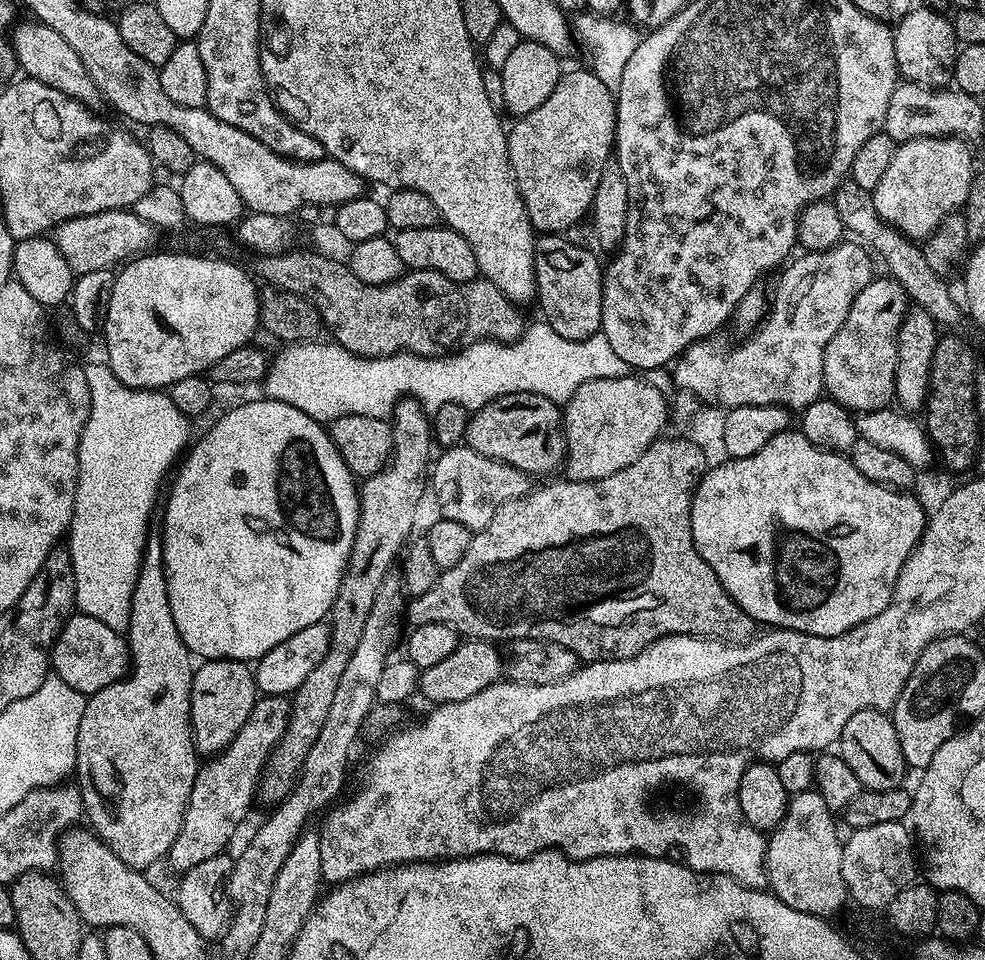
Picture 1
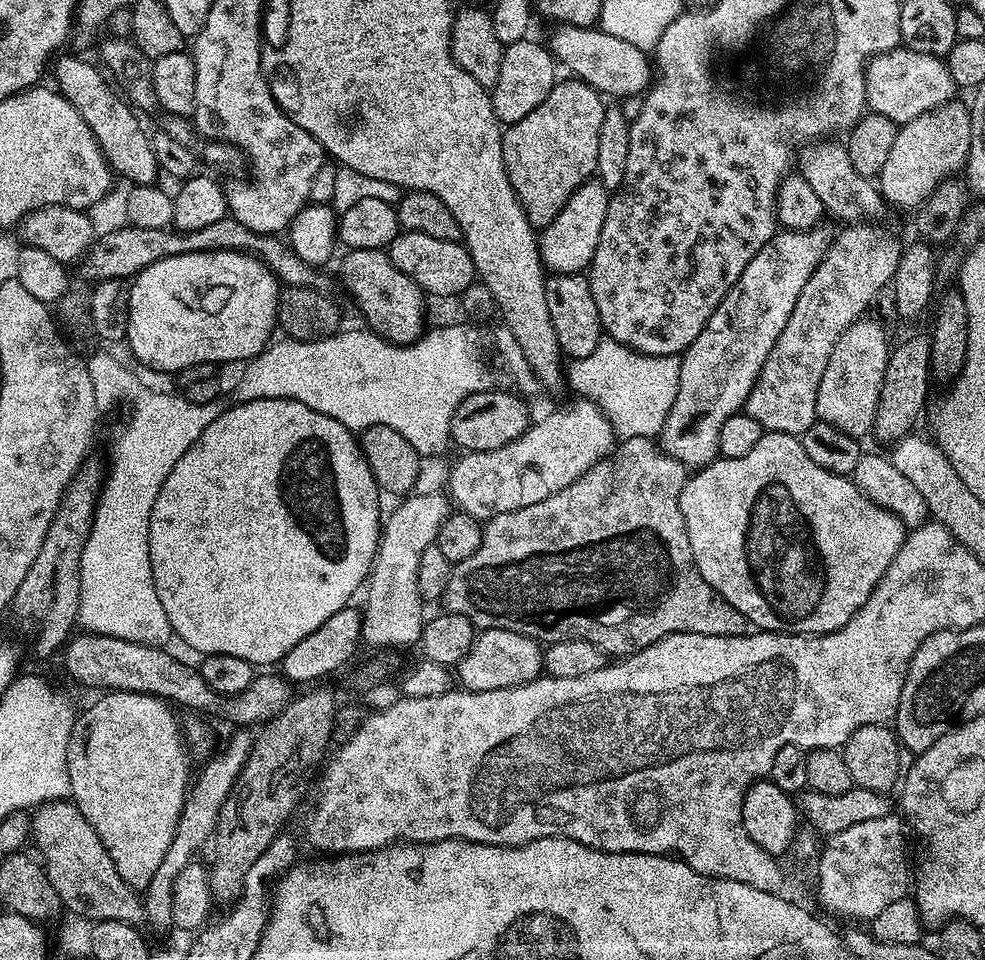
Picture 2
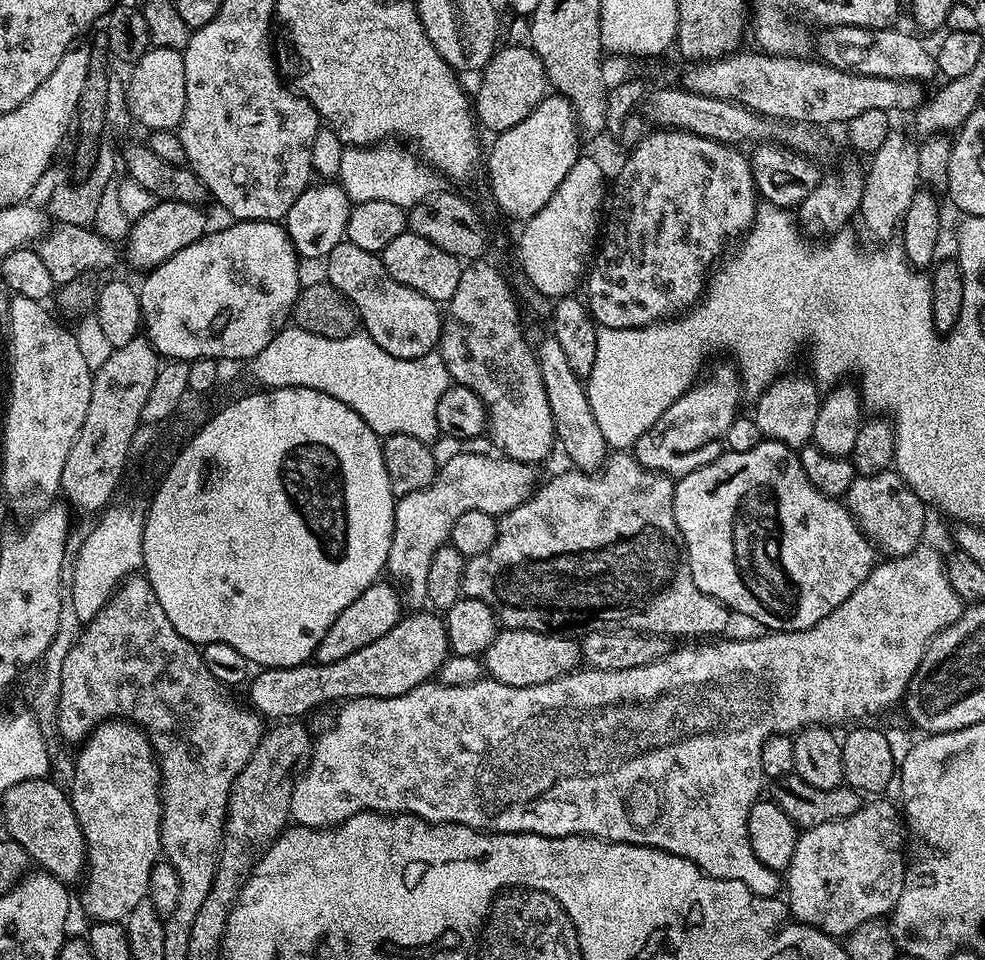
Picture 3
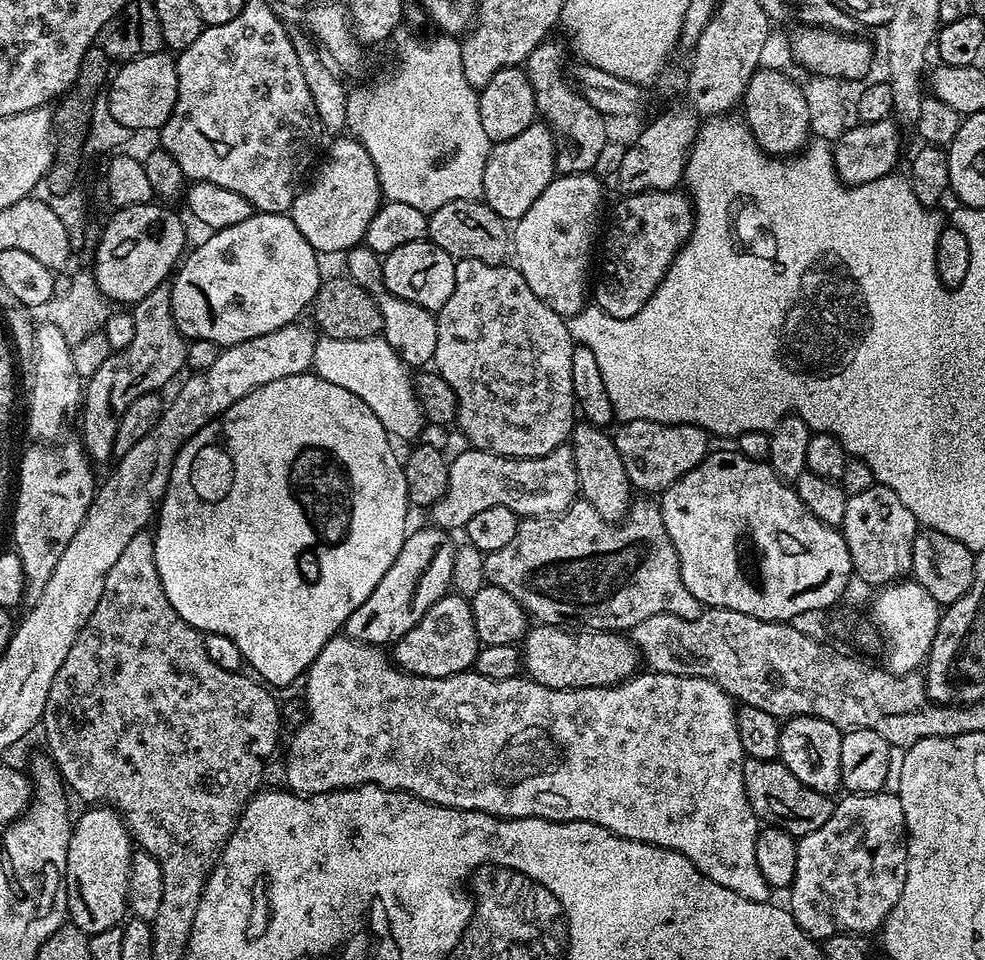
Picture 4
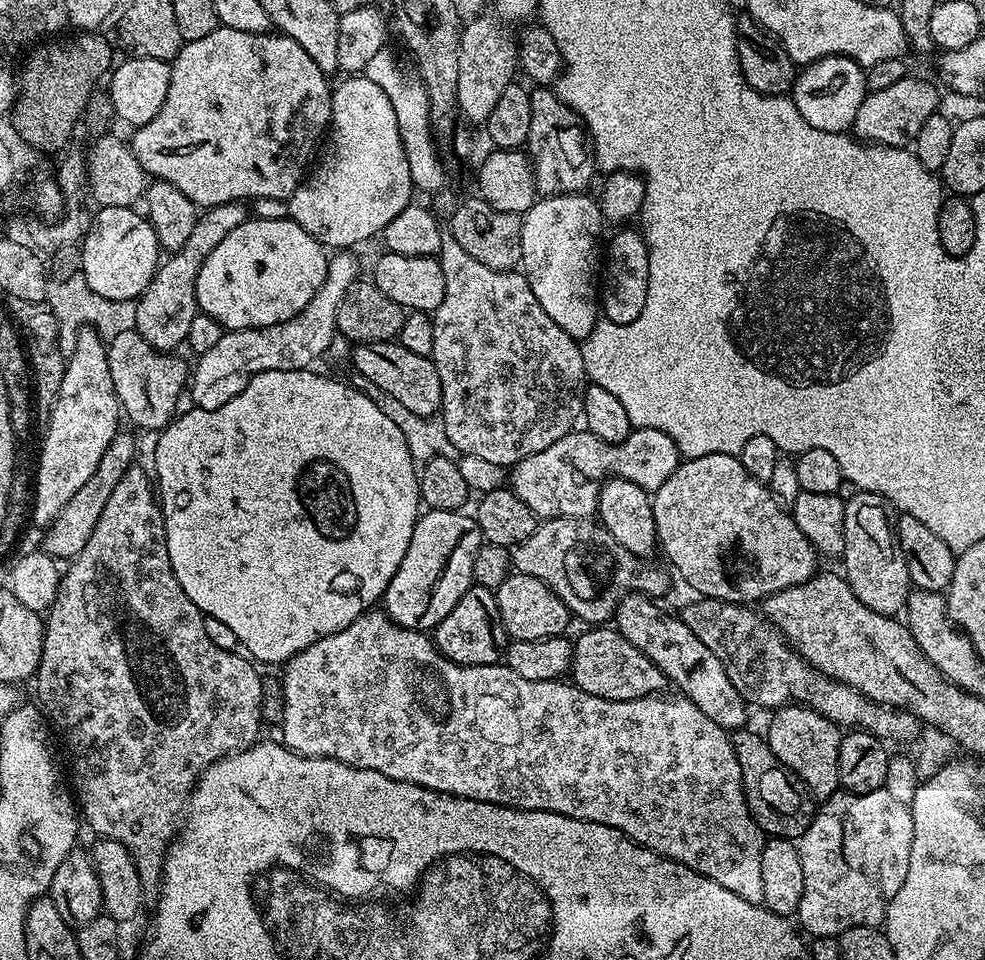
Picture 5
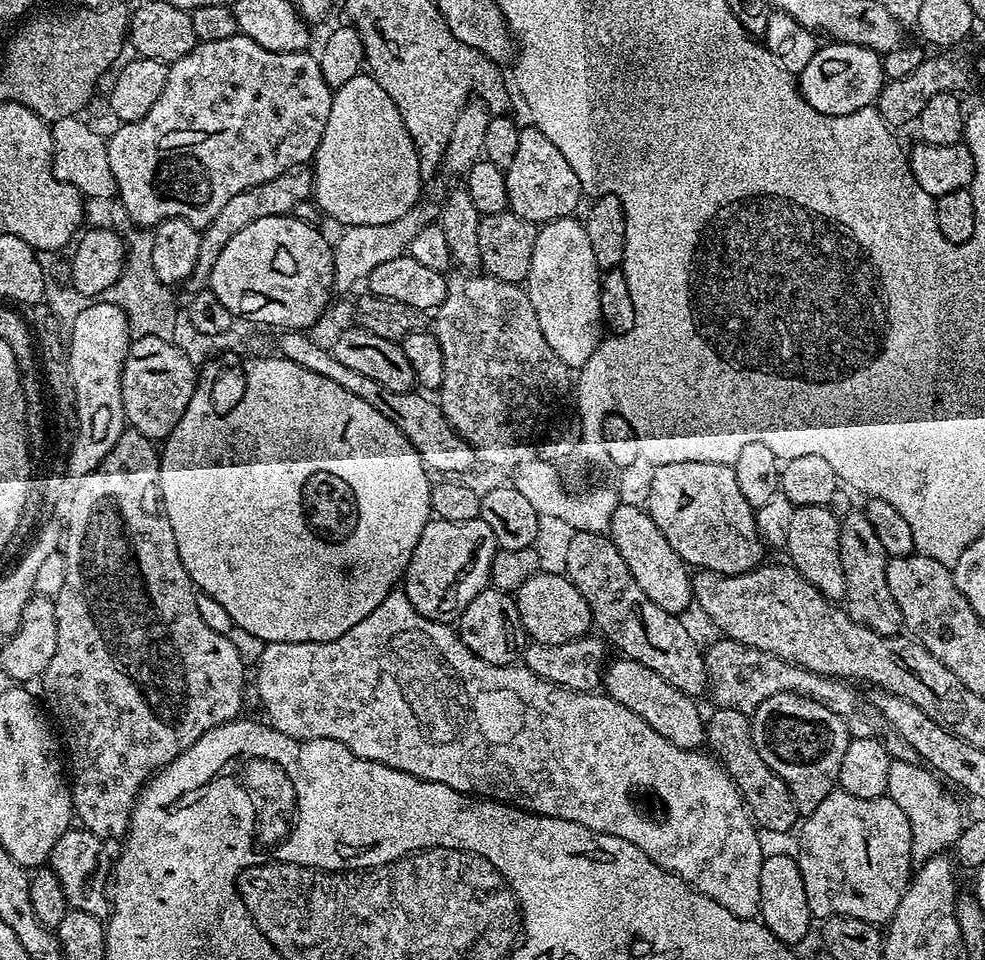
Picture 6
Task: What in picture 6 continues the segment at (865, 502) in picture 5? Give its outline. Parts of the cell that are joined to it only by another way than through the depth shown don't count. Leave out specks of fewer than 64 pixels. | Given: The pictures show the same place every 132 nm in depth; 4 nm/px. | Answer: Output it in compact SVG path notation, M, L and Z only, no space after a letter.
M862 510L846 514L840 525L840 557L842 574L846 574L843 603L848 616L883 636L897 635L904 628L904 619L902 610L898 610L898 602L894 602L894 594L890 594L890 582L886 580L890 557L882 542L878 542L878 534L874 534L874 526L870 526Z

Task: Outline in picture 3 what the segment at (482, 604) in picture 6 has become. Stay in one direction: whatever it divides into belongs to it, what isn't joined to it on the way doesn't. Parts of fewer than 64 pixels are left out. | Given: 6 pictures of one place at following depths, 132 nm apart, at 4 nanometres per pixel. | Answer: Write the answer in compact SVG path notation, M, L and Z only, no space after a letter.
M424 610L413 611L416 612L413 616L405 615L390 631L382 634L382 638L370 642L370 646L362 646L362 650L354 650L354 654L346 654L346 658L338 662L309 662L293 668L266 668L257 671L257 676L255 673L247 685L247 703L269 721L288 722L293 718L304 718L307 712L314 711L319 704L324 704L327 700L347 702L358 698L394 698L414 690L420 684L429 683L448 659L450 649L443 619L435 611L420 611Z

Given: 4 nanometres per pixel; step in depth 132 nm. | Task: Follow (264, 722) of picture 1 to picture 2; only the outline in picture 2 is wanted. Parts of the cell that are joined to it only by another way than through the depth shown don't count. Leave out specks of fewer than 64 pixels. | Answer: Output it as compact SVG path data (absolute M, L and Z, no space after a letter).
M236 730L232 737L224 744L224 749L213 758L208 764L208 769L201 774L200 777L195 777L194 783L191 785L190 791L184 798L184 809L180 815L178 826L174 830L174 838L170 842L170 850L166 850L166 858L162 858L162 862L158 865L158 870L154 874L154 878L150 878L147 888L143 889L142 899L144 902L144 914L147 923L153 924L158 931L164 932L167 928L173 927L172 910L174 908L174 882L178 878L178 874L182 874L182 870L186 870L188 864L193 863L194 856L192 852L196 852L204 843L207 845L213 839L216 831L216 820L220 817L222 806L226 802L226 798L230 794L230 790L234 786L234 782L238 778L238 774L242 770L242 766L246 762L246 758L252 749L253 733L248 730Z

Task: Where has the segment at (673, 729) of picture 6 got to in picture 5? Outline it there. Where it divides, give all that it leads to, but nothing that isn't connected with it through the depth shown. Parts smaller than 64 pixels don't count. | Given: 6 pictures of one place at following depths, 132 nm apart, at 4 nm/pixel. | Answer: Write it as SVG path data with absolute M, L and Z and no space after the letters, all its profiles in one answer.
M592 626L584 631L588 632L582 633L578 638L575 637L572 645L570 680L576 687L586 690L586 694L594 694L607 700L633 700L643 696L655 696L661 691L660 687L665 687L666 681L662 670L658 670L658 666L654 666L654 662L650 662L650 658L646 658L646 654L642 654L638 646L630 646L630 642L626 642L626 638L617 632L615 627Z

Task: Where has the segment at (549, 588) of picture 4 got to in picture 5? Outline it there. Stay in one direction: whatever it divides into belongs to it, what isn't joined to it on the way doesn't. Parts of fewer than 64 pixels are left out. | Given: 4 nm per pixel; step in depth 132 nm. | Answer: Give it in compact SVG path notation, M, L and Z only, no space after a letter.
M561 518L558 520L545 520L537 523L534 534L526 538L521 544L511 549L512 567L522 574L530 574L530 578L538 578L562 602L566 602L569 613L580 620L585 620L588 626L604 626L616 615L616 608L620 599L627 596L629 592L642 592L646 596L660 598L660 595L668 588L668 576L656 564L648 564L647 559L635 556L630 550L618 546L614 538L604 531L603 527L592 525L591 519L569 520Z

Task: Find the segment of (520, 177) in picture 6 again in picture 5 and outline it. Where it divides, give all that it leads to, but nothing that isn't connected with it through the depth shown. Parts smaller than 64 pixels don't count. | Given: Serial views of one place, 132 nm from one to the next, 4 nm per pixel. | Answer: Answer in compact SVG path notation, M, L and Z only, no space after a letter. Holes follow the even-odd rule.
M536 86L536 87L533 87L533 88L531 89L531 92L530 92L530 134L528 135L528 143L527 143L527 145L526 145L526 152L527 152L527 155L530 157L531 162L532 162L532 173L534 174L534 182L536 183L536 191L537 191L537 193L539 193L539 195L540 195L541 197L546 197L546 196L566 196L566 195L569 195L569 194L580 194L580 193L583 193L583 192L585 191L585 189L587 189L587 188L584 188L584 187L586 187L587 184L591 182L591 180L592 180L592 175L594 175L594 174L597 175L598 169L597 169L596 161L595 161L595 159L594 159L594 157L593 157L592 150L591 150L591 147L590 147L589 137L588 137L587 135L581 134L581 136L578 137L577 140L576 140L575 134L572 133L570 129L568 129L568 128L563 128L563 126L560 125L560 124L572 124L572 123L574 123L574 122L577 123L577 120L578 120L578 117L577 117L576 113L573 112L572 109L569 108L568 105L565 104L564 101L561 100L560 97L556 95L555 91L553 91L553 89L552 89L551 87L548 87L548 86ZM575 140L576 140L576 164L575 164L574 161L572 161L572 156L571 156L571 154L568 153L568 147L570 147L571 144L575 142Z

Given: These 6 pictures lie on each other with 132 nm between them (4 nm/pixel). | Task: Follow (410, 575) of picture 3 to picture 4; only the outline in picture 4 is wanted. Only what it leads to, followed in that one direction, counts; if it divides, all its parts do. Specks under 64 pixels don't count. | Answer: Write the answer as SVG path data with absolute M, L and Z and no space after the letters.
M561 446L550 450L550 454L545 456L535 456L534 458L526 458L525 460L515 460L513 456L499 456L498 454L490 454L489 452L483 452L474 447L469 447L468 452L460 452L456 457L451 457L448 465L448 485L446 490L442 494L442 498L437 500L435 504L431 505L430 512L432 512L431 523L435 527L443 528L445 530L463 529L466 522L470 522L470 518L474 518L474 514L478 514L478 510L490 510L490 506L506 506L511 512L516 513L521 518L527 518L530 516L556 516L559 512L565 512L567 508L572 505L573 500L577 499L578 489L580 483L578 482L578 474L576 473L576 463L574 462L574 454L571 447Z

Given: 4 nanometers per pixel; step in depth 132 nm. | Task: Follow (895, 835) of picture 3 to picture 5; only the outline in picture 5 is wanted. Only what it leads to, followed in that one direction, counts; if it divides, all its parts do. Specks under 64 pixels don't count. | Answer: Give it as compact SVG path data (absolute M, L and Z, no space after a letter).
M879 788L866 794L846 792L838 790L833 796L828 797L815 809L812 821L808 829L801 834L798 841L800 861L802 862L802 898L797 906L795 915L800 916L800 924L809 932L812 938L836 938L841 932L851 928L875 928L883 925L884 915L898 890L902 890L902 882L906 882L906 870L910 870L910 846L914 842L914 822L912 821L912 809L907 804L898 802L894 794L890 794L884 788Z

